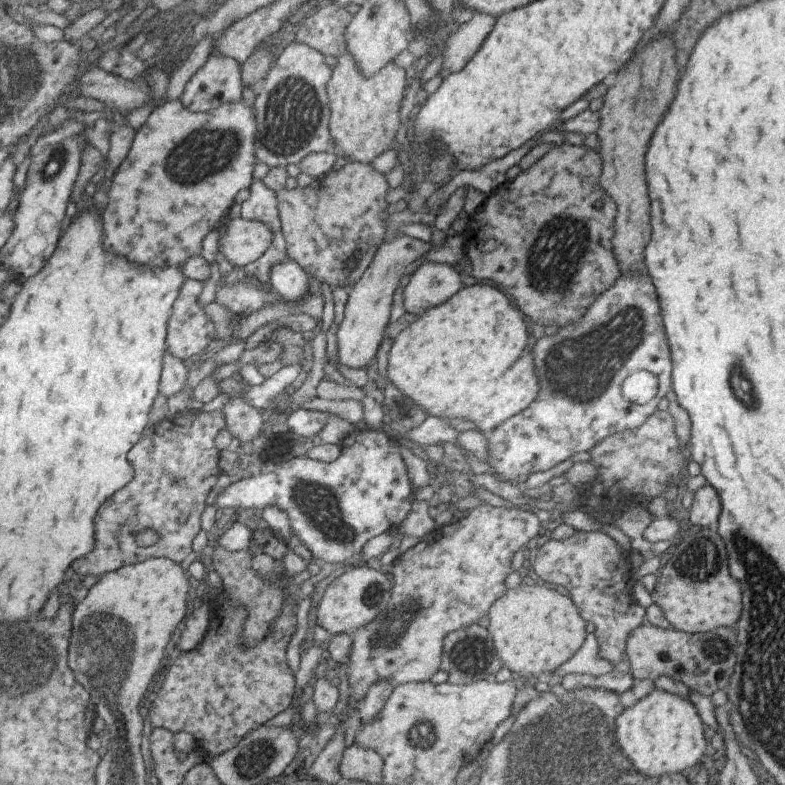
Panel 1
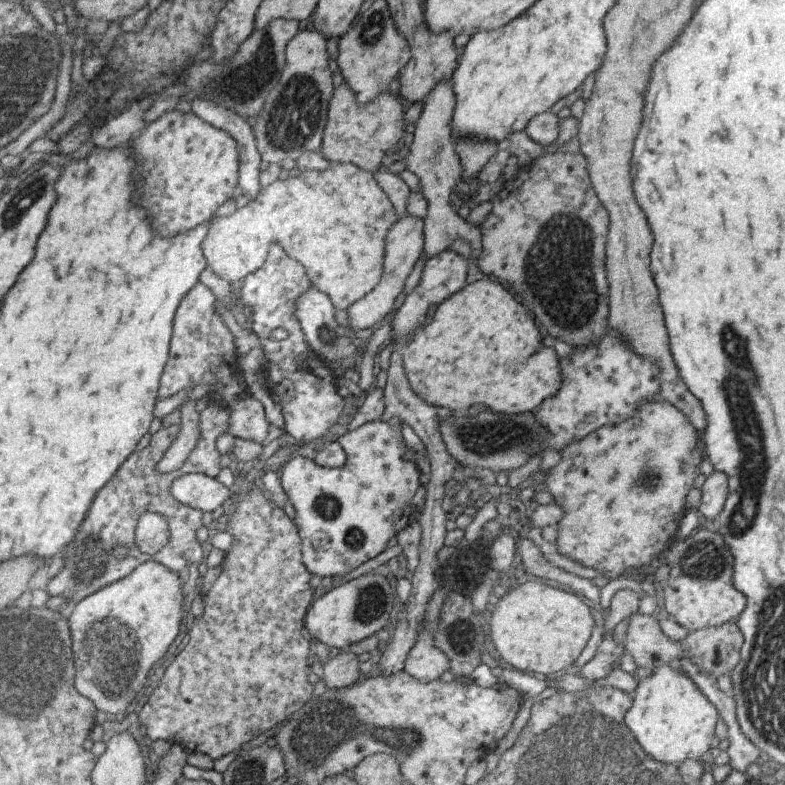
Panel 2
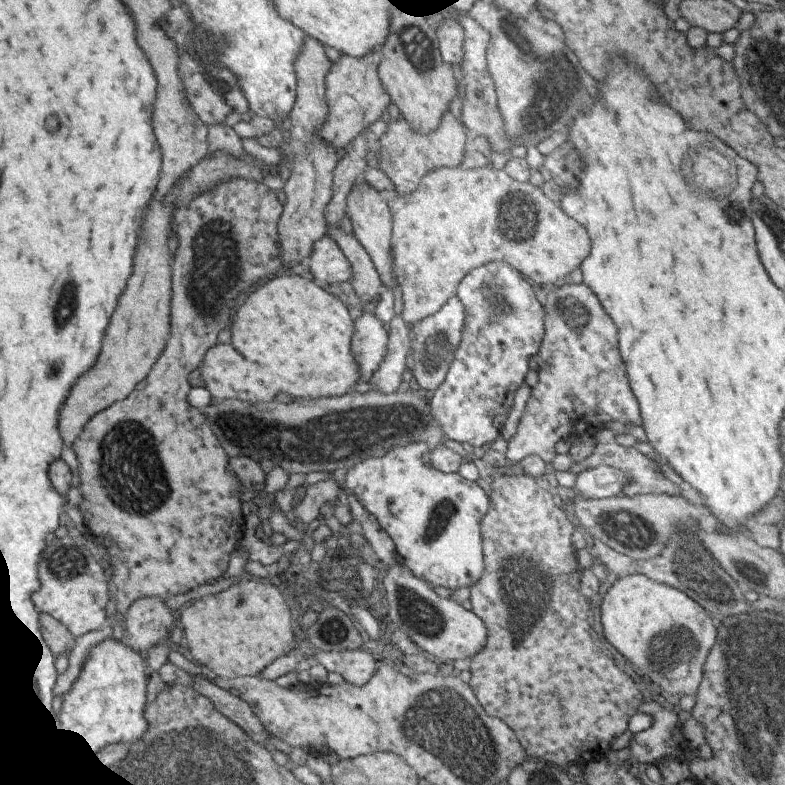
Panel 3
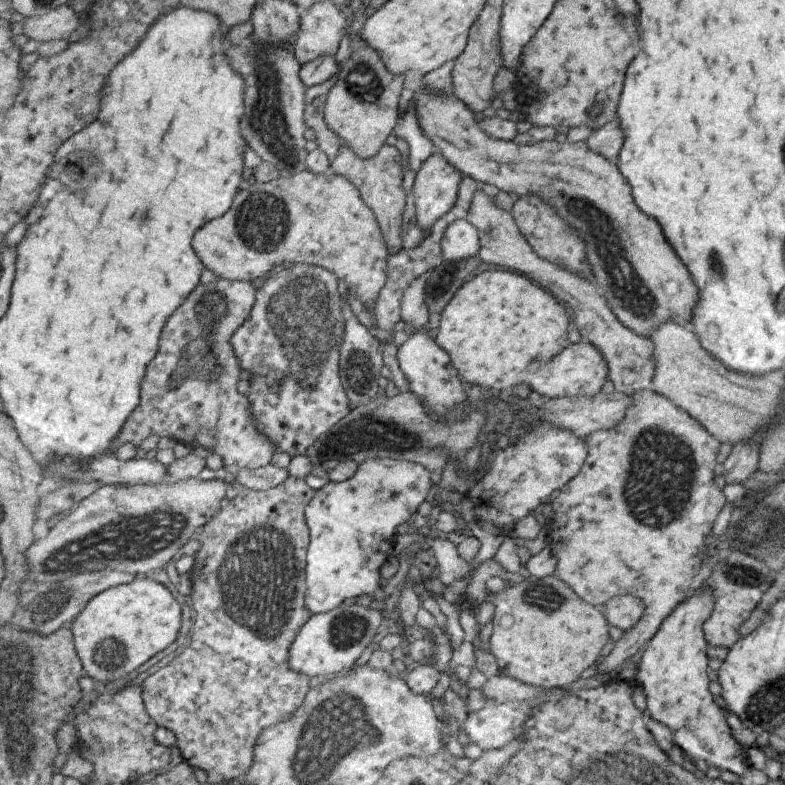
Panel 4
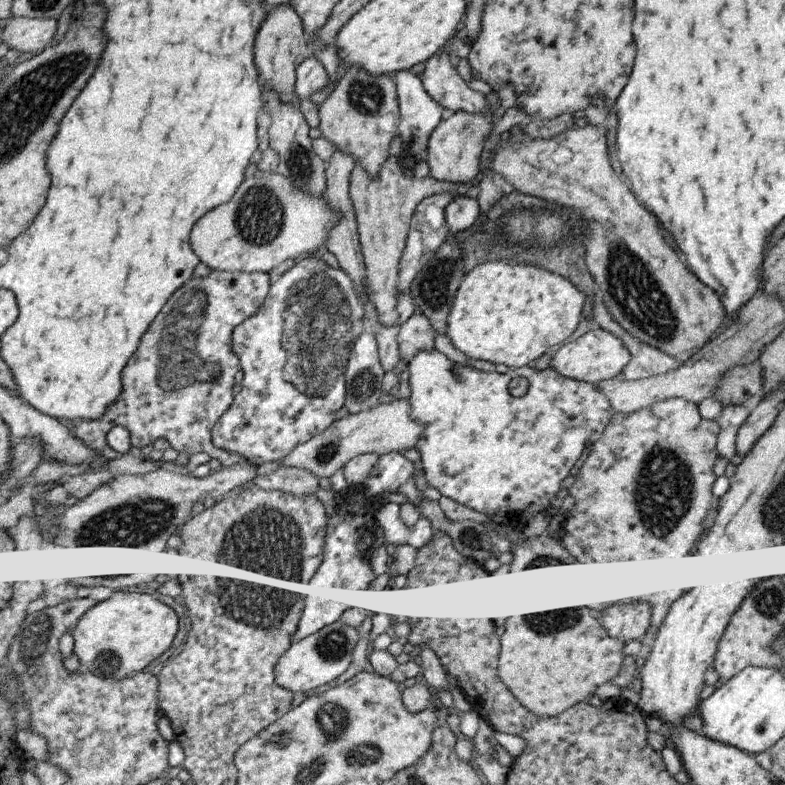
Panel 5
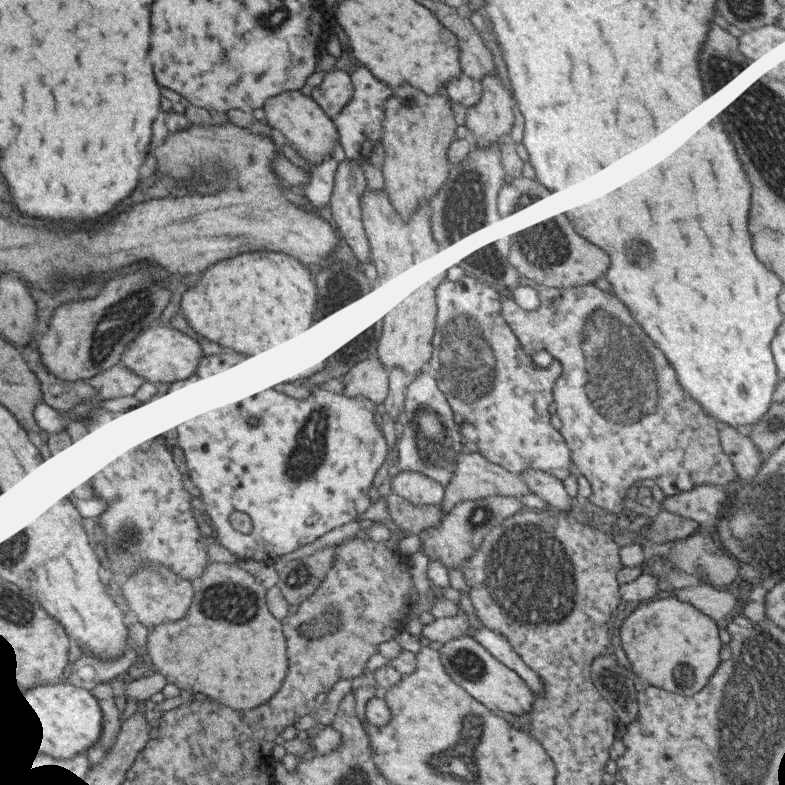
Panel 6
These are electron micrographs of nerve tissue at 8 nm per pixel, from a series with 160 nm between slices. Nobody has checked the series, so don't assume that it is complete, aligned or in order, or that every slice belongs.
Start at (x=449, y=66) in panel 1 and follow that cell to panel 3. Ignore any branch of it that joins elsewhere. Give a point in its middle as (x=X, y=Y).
(x=367, y=283)

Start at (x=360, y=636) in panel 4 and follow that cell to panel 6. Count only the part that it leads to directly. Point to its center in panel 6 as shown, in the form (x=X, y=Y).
(x=467, y=661)

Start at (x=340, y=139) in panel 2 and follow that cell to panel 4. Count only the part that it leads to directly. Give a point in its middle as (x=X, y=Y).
(x=379, y=179)

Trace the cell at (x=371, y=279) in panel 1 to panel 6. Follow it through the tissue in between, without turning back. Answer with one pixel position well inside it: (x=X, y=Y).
(x=297, y=119)

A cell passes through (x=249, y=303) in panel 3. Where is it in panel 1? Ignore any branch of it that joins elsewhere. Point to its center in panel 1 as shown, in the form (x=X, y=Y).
(x=465, y=359)

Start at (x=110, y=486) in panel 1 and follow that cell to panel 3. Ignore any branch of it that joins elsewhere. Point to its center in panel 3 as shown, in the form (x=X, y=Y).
(x=709, y=348)

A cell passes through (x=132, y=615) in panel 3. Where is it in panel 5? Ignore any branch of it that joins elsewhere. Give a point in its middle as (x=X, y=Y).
(x=629, y=622)

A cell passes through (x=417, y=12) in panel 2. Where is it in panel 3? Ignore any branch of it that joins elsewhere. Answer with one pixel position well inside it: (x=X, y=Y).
(x=356, y=100)

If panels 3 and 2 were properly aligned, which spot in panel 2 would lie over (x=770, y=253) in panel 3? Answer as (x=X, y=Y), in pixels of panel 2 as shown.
(x=14, y=253)

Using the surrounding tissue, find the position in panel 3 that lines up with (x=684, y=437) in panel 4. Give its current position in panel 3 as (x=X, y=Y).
(x=100, y=437)

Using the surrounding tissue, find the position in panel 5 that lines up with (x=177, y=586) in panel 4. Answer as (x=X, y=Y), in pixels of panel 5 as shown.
(x=177, y=592)

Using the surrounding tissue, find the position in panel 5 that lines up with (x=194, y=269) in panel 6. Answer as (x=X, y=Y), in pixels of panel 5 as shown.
(x=582, y=272)

